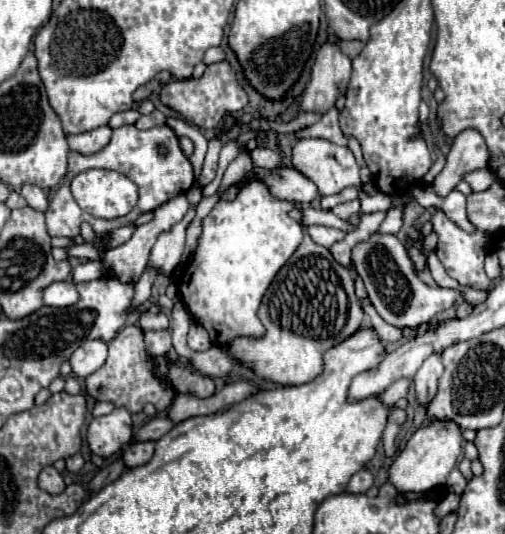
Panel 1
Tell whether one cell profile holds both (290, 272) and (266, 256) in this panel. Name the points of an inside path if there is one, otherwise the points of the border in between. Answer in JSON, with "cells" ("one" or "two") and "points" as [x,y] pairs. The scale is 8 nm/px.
{"cells":"two","points":[[257,316],[261,301],[271,281],[303,242],[302,226],[298,221],[289,216],[289,212],[294,209]]}

